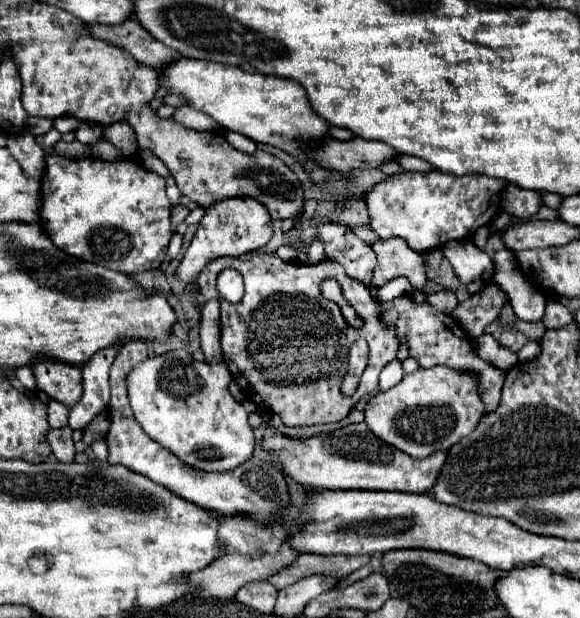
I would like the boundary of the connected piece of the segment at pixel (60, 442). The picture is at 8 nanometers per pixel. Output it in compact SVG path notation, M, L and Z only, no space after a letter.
M65 426L61 430L49 430L49 446L53 456L63 462L63 464L71 464L75 458L75 448L73 448L73 440L71 440L71 428Z

